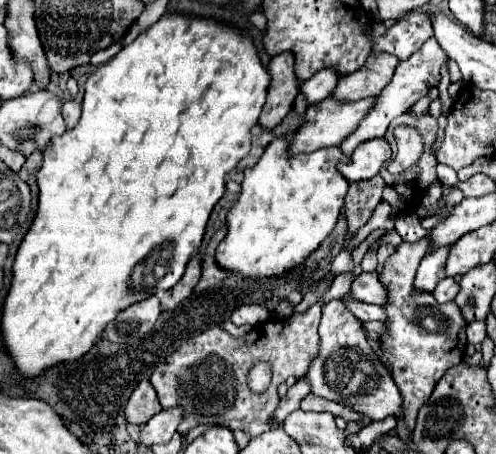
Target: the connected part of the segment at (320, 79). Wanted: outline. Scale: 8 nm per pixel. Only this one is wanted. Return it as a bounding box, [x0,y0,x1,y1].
[300,70,340,104]

